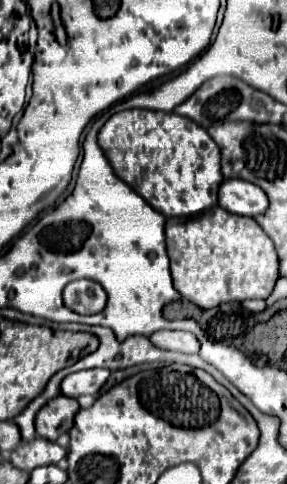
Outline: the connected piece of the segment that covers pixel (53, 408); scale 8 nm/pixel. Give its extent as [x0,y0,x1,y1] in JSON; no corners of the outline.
[35,396,79,440]

